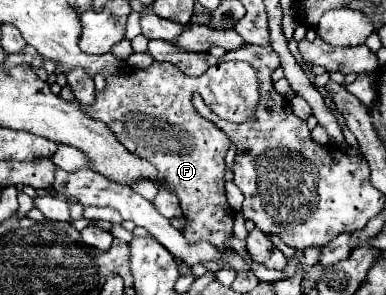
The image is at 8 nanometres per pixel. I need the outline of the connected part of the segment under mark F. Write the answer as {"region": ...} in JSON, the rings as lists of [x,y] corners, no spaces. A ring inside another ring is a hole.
{"region":[[[153,62],[147,70],[133,70],[127,74],[109,76],[105,90],[95,92],[93,104],[81,104],[77,98],[73,98],[71,102],[79,106],[87,116],[99,118],[101,122],[105,122],[115,134],[115,138],[131,154],[149,160],[157,168],[159,172],[157,184],[163,184],[167,190],[177,194],[181,202],[183,216],[189,222],[185,228],[185,236],[189,236],[189,240],[193,242],[205,240],[209,244],[219,244],[225,248],[227,246],[225,238],[231,234],[233,218],[235,218],[235,212],[229,208],[225,198],[225,188],[223,188],[225,184],[223,158],[231,146],[231,140],[215,124],[211,124],[209,120],[197,114],[197,110],[191,104],[191,96],[195,90],[197,90],[197,80],[185,76],[177,66],[168,62]]]}

